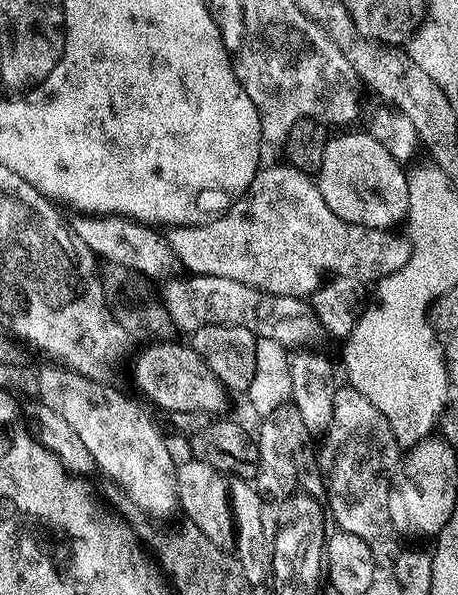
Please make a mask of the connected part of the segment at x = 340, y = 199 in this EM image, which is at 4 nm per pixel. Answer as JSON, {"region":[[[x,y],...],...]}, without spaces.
{"region":[[[364,132],[364,134],[345,134],[342,138],[333,138],[334,137],[332,137],[323,148],[323,155],[325,154],[325,162],[329,165],[329,170],[323,171],[321,178],[319,177],[319,189],[321,195],[323,196],[325,203],[331,208],[331,212],[335,212],[335,216],[339,216],[342,222],[350,222],[356,226],[364,226],[366,228],[378,226],[381,230],[387,229],[388,226],[392,224],[393,214],[395,217],[399,218],[399,220],[404,219],[408,210],[407,174],[405,170],[401,171],[400,166],[397,164],[396,160],[393,159],[392,154],[394,155],[394,153],[382,141],[377,141],[376,138],[367,132]]]}

